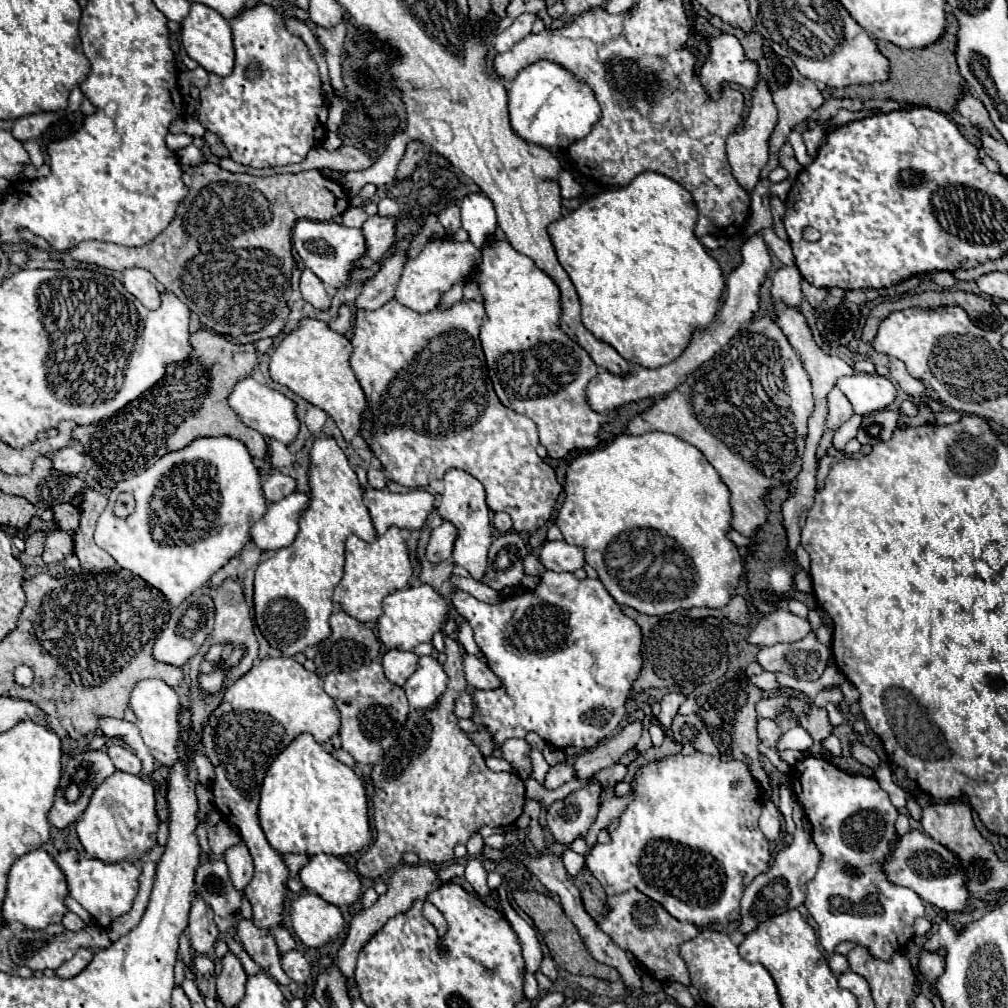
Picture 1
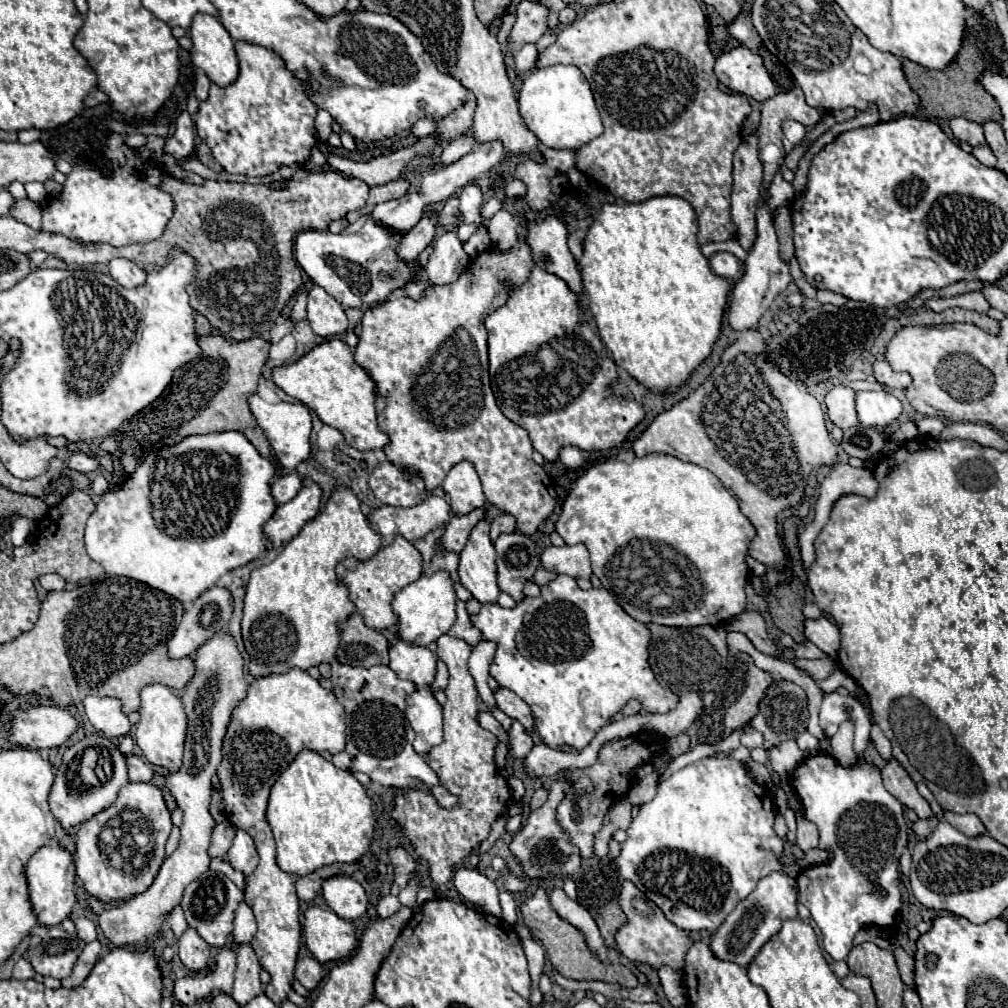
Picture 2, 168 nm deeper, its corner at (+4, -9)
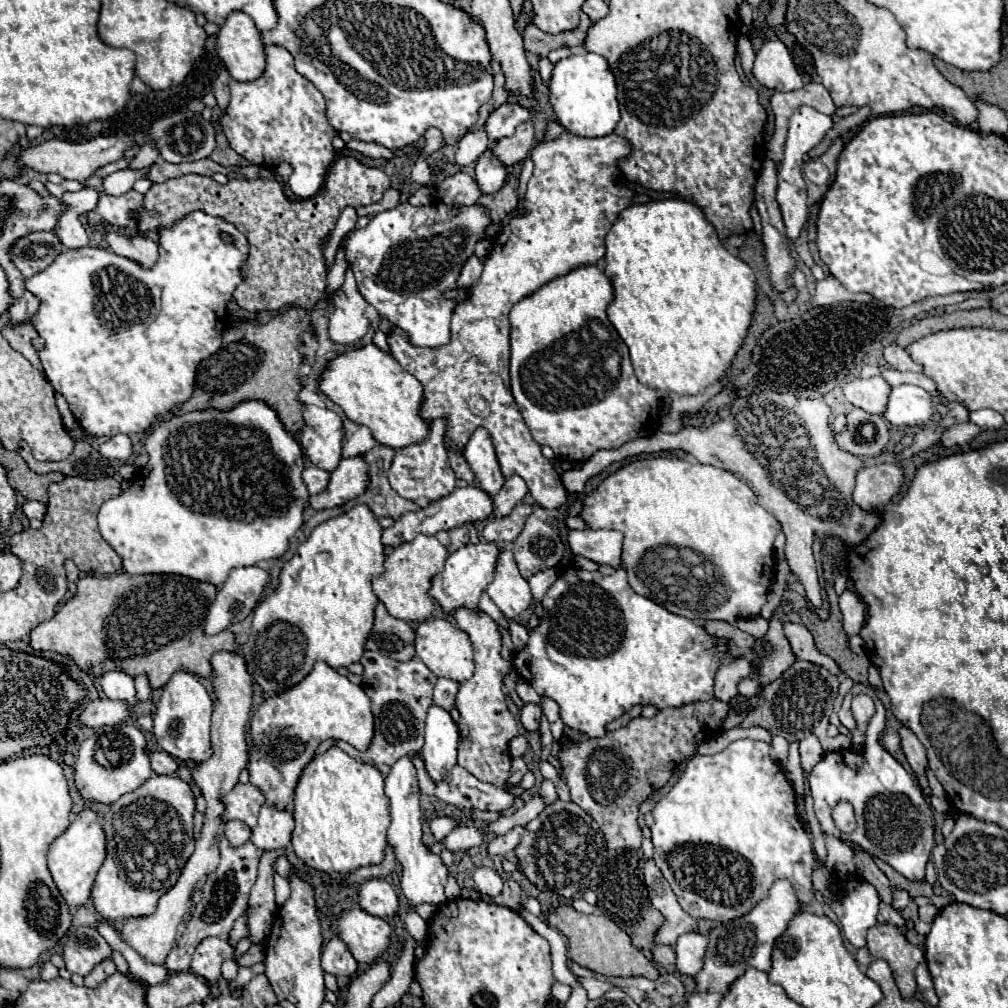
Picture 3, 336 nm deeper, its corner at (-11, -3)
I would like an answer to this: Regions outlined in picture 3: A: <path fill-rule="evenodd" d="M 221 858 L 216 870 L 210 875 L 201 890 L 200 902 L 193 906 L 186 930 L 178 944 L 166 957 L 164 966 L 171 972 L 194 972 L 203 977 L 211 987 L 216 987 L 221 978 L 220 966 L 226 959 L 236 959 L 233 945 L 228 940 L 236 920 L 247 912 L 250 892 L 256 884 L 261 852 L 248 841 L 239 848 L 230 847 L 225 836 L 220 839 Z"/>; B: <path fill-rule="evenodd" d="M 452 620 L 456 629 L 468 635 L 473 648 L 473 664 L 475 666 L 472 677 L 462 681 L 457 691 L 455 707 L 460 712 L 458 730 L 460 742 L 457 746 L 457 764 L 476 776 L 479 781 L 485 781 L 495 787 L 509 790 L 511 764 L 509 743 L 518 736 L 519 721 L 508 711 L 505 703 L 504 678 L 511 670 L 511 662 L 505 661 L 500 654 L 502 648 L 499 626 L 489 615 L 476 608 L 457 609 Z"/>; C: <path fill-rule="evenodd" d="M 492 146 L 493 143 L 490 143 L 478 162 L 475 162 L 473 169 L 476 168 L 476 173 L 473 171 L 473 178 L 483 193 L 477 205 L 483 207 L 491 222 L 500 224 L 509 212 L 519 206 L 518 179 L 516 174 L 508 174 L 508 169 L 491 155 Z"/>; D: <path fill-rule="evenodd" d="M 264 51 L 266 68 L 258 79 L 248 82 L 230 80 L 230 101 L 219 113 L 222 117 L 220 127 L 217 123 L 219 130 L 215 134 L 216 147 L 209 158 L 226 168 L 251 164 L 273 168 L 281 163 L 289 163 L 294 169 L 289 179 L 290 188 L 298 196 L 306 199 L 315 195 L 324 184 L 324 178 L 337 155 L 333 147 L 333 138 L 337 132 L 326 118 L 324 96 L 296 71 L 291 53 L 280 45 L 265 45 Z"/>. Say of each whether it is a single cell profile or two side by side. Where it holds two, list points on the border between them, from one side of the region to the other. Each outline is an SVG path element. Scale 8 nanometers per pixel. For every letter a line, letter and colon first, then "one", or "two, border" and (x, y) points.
A: two, border (227, 939), (219, 936), (206, 936), (191, 954), (190, 970)
B: one
C: two, border (508, 174), (504, 184), (497, 191), (483, 194)
D: two, border (219, 129), (225, 136), (229, 146), (250, 164)

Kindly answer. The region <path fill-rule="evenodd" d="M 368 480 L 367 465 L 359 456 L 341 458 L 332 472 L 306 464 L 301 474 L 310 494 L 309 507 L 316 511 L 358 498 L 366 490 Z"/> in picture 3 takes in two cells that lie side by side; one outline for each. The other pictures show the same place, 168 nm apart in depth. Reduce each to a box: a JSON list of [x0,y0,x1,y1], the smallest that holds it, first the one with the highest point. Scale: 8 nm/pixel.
[[309,456,368,510],[301,464,330,495]]

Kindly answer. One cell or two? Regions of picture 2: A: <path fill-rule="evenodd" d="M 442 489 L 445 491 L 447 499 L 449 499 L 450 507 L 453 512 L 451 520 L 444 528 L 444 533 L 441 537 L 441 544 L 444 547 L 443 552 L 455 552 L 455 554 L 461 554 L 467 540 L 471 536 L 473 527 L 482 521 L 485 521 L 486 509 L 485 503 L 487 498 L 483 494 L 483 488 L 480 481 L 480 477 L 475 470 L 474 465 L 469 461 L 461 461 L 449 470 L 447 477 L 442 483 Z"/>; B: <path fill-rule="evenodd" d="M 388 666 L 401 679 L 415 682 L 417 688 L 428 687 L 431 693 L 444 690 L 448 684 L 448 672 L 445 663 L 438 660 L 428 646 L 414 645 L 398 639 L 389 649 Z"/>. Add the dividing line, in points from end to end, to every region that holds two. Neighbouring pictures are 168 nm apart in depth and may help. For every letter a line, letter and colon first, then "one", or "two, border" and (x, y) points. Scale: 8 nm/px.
A: two, border (484, 506), (473, 508), (466, 514), (453, 514)
B: two, border (438, 660), (434, 678), (428, 686)

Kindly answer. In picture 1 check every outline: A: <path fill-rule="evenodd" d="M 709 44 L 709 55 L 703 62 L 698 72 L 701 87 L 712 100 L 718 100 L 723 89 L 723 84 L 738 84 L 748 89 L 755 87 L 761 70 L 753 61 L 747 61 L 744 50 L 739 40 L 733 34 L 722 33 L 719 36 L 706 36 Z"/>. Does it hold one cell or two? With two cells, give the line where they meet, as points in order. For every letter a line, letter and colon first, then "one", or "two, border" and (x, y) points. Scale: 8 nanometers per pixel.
A: one

